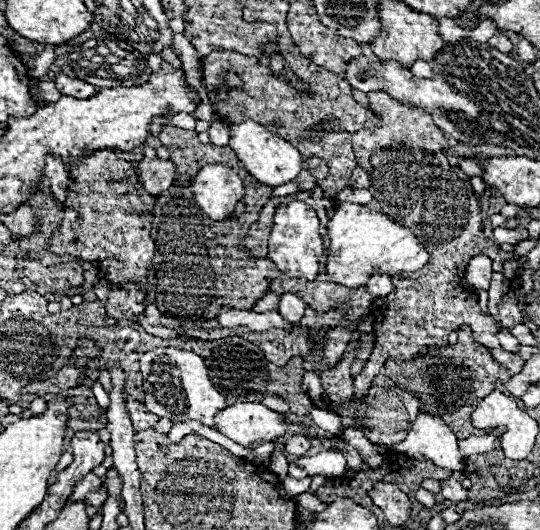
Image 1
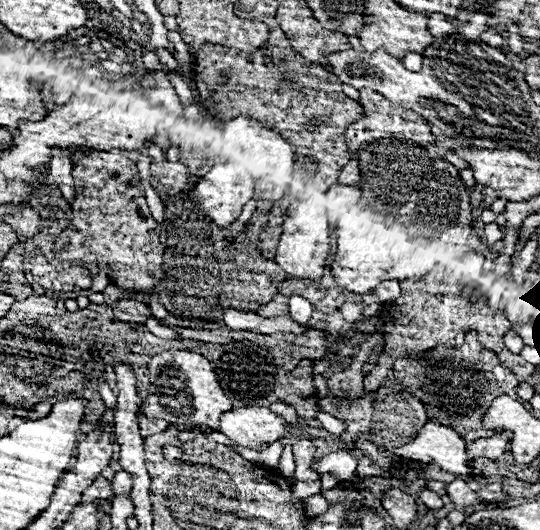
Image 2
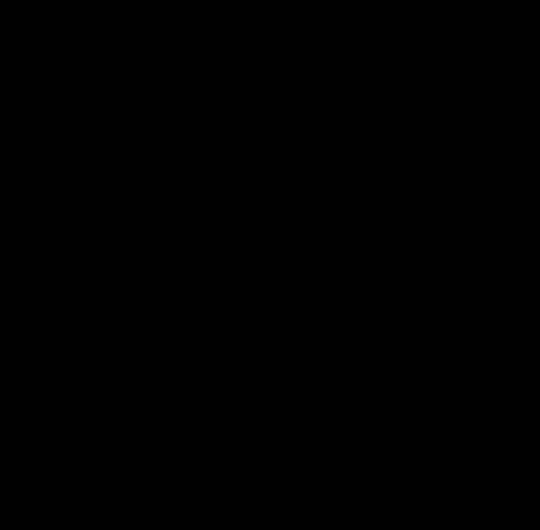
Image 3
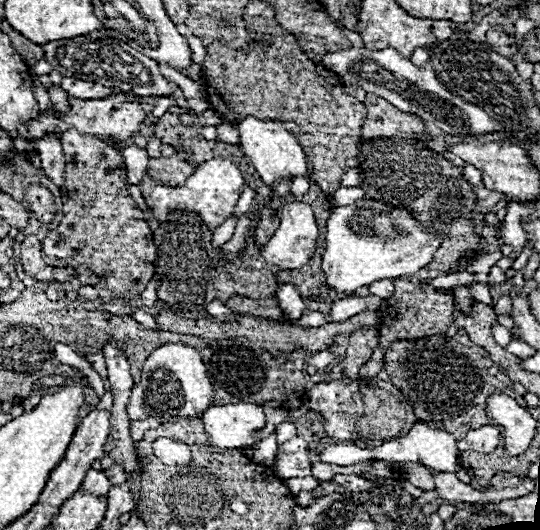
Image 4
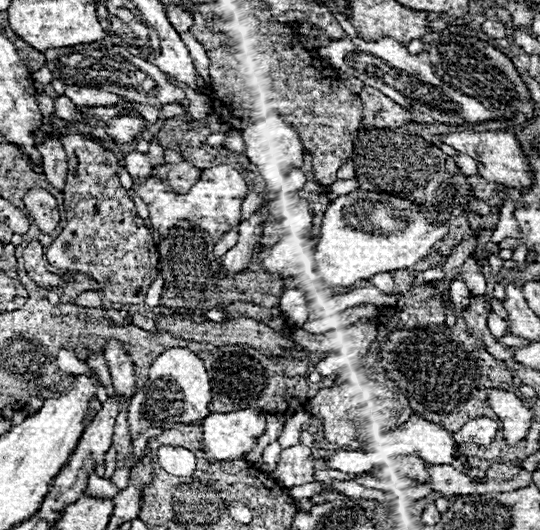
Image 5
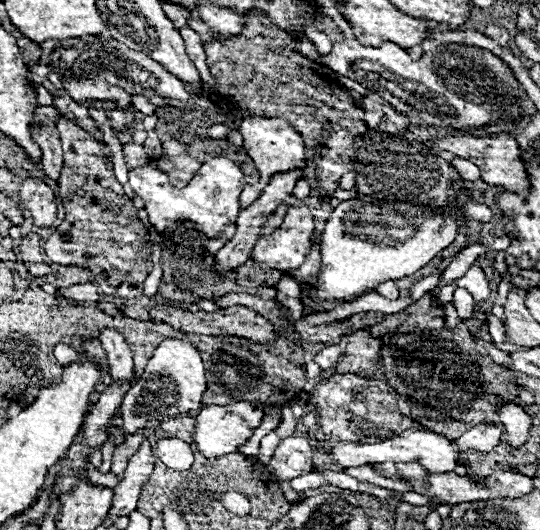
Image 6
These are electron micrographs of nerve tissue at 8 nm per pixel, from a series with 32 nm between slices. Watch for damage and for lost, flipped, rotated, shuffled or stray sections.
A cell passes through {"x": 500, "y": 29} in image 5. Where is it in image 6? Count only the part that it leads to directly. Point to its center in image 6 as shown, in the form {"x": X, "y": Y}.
{"x": 499, "y": 34}

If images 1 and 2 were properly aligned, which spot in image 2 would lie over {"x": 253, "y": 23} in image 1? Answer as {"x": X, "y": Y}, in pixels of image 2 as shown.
{"x": 245, "y": 19}

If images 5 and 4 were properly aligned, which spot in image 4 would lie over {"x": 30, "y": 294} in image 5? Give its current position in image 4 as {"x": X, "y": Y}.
{"x": 27, "y": 287}

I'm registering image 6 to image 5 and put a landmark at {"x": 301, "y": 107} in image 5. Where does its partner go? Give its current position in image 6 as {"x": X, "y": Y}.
{"x": 304, "y": 114}

